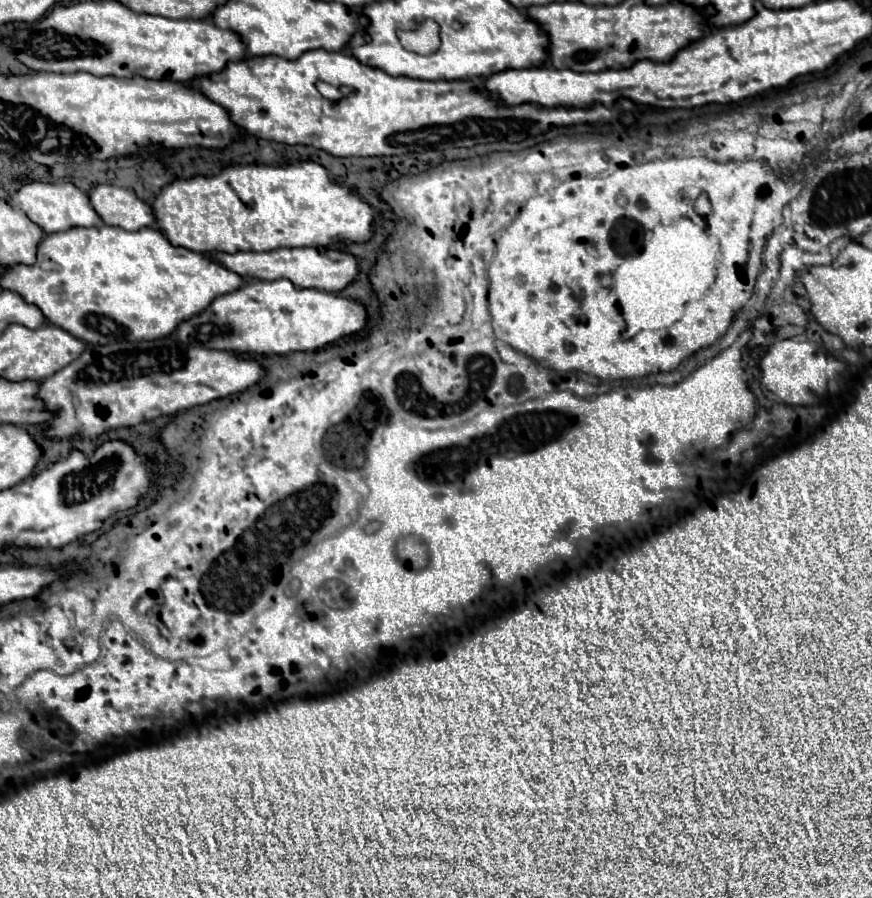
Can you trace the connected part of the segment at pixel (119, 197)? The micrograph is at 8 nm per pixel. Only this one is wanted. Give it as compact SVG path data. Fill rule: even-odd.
M98 184L90 194L90 206L108 226L118 226L124 230L140 230L154 224L152 208L138 200L134 192L126 188Z

